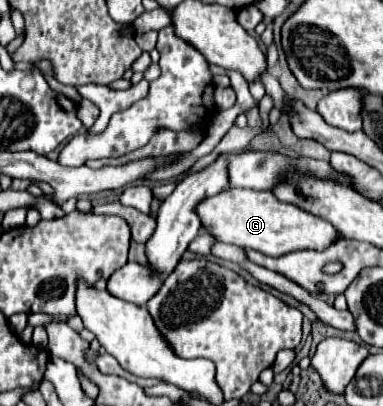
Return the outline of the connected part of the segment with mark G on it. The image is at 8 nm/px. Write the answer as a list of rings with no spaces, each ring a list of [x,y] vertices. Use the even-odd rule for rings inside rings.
[[[225,189],[219,195],[203,199],[197,207],[197,215],[207,233],[215,235],[223,243],[241,245],[247,249],[261,251],[269,257],[281,257],[293,251],[323,251],[335,239],[341,239],[335,227],[291,203],[273,199],[271,191],[251,189]]]

